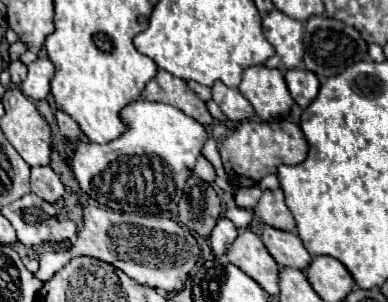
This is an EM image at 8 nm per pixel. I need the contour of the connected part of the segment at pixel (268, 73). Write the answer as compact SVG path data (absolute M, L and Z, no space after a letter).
M266 66L248 68L242 76L240 92L262 120L282 118L290 112L294 104L284 74Z

